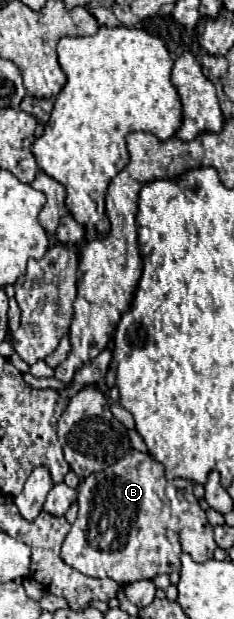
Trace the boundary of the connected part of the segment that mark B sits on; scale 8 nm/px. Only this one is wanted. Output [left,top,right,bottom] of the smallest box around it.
[62,449,216,585]

